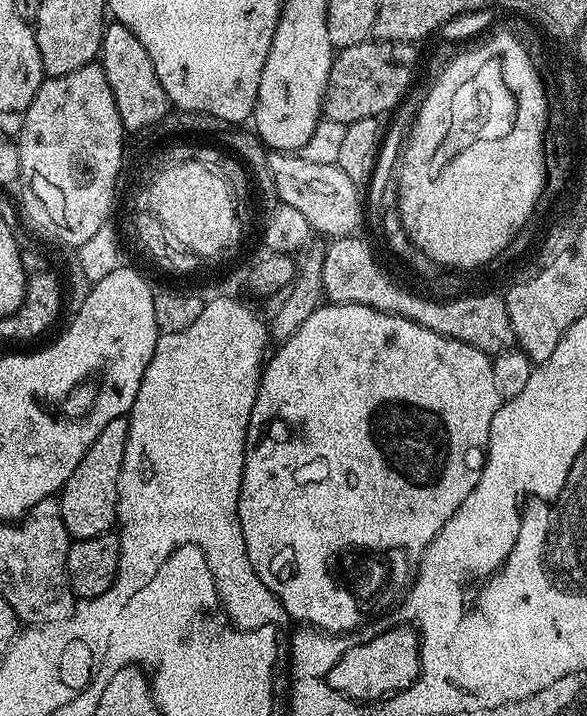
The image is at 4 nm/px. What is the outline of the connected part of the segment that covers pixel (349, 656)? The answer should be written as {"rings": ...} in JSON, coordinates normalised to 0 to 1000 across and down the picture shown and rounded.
{"rings":[[[678,872],[664,881],[642,884],[634,894],[606,899],[576,922],[576,930],[566,936],[559,955],[589,969],[598,978],[656,978],[675,966],[692,964],[709,951],[707,939],[716,930],[714,884],[698,874]]]}

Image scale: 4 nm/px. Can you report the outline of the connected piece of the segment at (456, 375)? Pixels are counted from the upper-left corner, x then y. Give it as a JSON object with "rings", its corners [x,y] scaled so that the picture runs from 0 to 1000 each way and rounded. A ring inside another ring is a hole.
{"rings":[[[564,422],[535,433],[535,439],[508,455],[504,465],[472,486],[477,487],[465,497],[462,493],[455,499],[443,521],[443,538],[416,619],[412,679],[402,708],[412,751],[419,757],[419,774],[431,796],[470,831],[499,867],[511,866],[504,869],[543,877],[547,883],[591,885],[622,876],[683,842],[709,809],[716,781],[722,778],[733,757],[739,757],[753,735],[767,729],[773,712],[794,701],[801,684],[814,679],[814,668],[825,655],[825,638],[831,635],[835,589],[842,589],[842,578],[855,563],[848,539],[842,539],[840,499],[807,483],[794,483],[794,478],[739,466],[739,461],[726,461],[726,455],[712,455],[683,441],[615,425]]]}

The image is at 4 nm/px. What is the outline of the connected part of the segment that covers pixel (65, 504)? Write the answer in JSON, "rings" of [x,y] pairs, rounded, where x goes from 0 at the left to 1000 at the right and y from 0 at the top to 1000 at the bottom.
{"rings":[[[216,581],[194,584],[194,589],[186,589],[175,598],[174,606],[160,612],[153,628],[140,634],[140,645],[133,645],[126,662],[119,662],[119,668],[101,689],[106,729],[123,754],[145,754],[193,742],[199,730],[201,668],[208,656],[208,640],[215,634],[216,610]]]}

